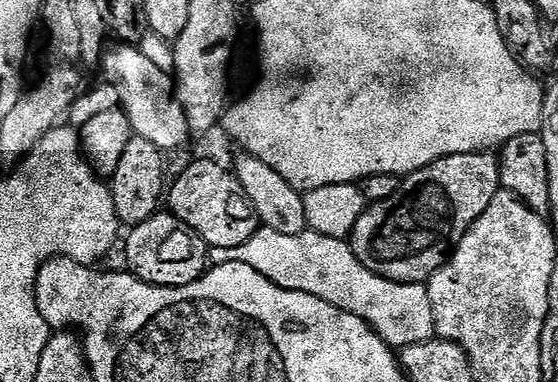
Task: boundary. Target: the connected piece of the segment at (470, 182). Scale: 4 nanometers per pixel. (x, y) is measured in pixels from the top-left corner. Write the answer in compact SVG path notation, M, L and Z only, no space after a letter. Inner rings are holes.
M458 152L454 156L446 156L445 158L434 160L430 164L423 166L421 170L415 170L413 174L407 175L401 181L398 192L394 192L394 196L390 196L390 200L373 202L365 208L358 220L358 224L354 227L350 235L350 245L354 256L358 256L361 264L366 268L370 268L370 272L374 272L391 282L427 283L428 279L434 276L434 272L438 272L448 263L448 259L452 257L452 253L458 248L462 236L466 236L466 232L476 223L478 216L482 216L482 212L486 212L486 208L490 208L490 200L494 200L494 196L500 189L502 189L500 184L500 160L495 153L477 152L475 154L462 154Z

